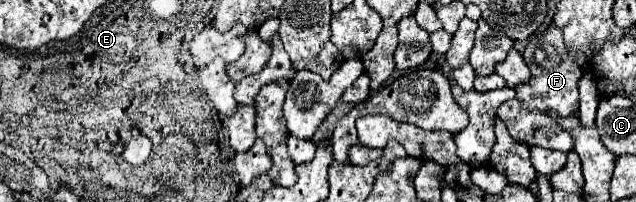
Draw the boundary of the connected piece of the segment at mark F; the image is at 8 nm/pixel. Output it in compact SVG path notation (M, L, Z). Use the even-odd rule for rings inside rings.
M550 25L544 33L530 39L522 57L532 69L532 77L526 85L518 87L516 99L510 99L498 107L498 117L506 123L508 133L514 135L514 139L518 139L520 143L528 147L542 145L568 153L574 147L572 137L558 127L556 117L544 117L542 111L550 111L556 115L574 115L578 111L578 81L582 79L584 71L578 63L574 63L574 59L570 59L562 41L562 31L556 25ZM536 51L546 51L546 59L542 61L542 65L538 65Z

